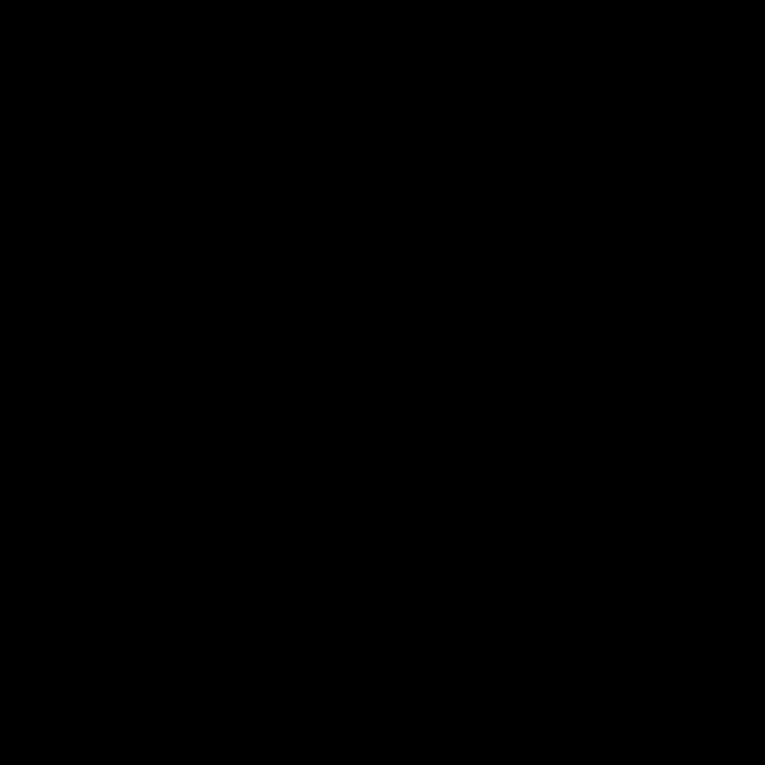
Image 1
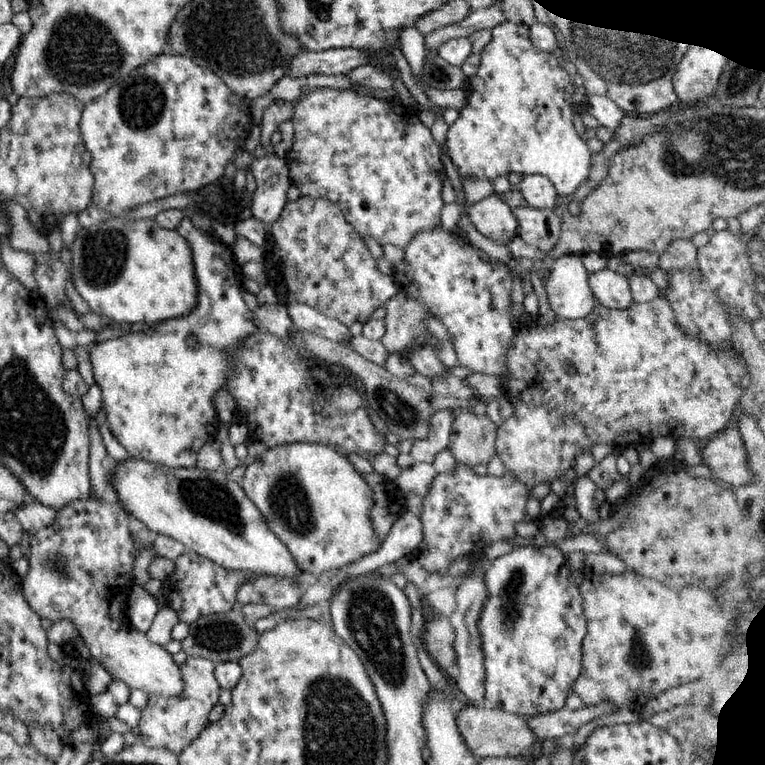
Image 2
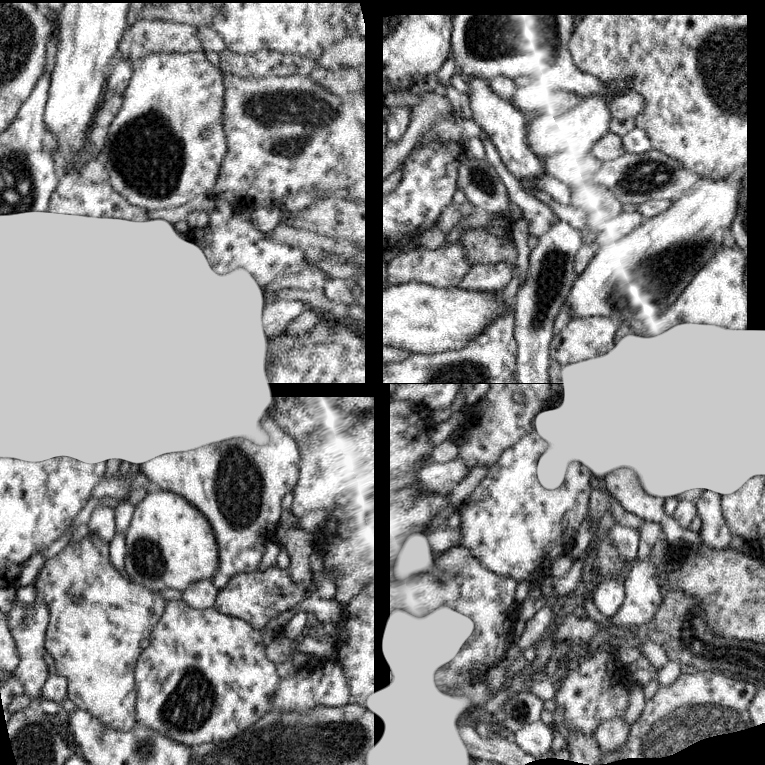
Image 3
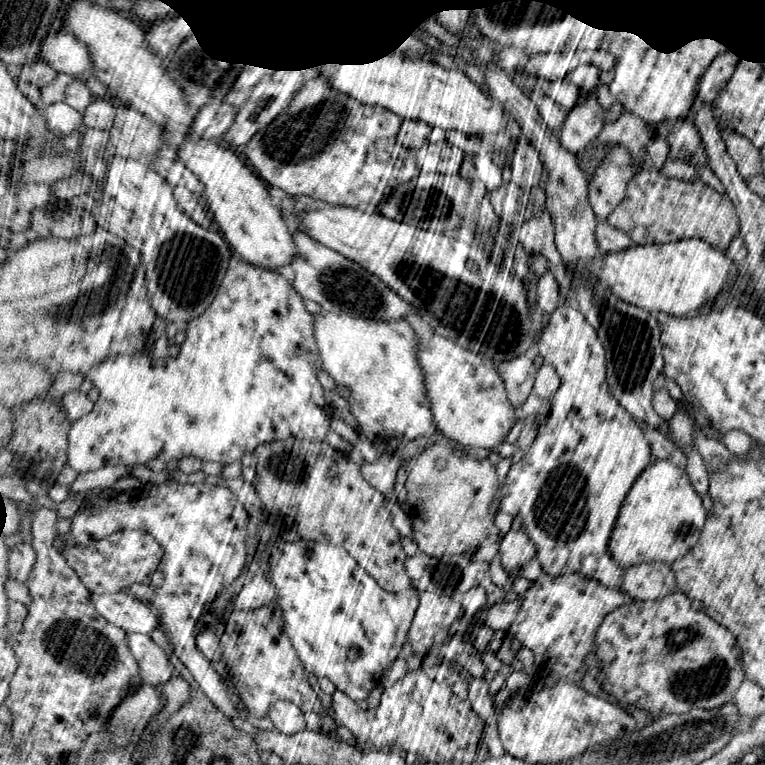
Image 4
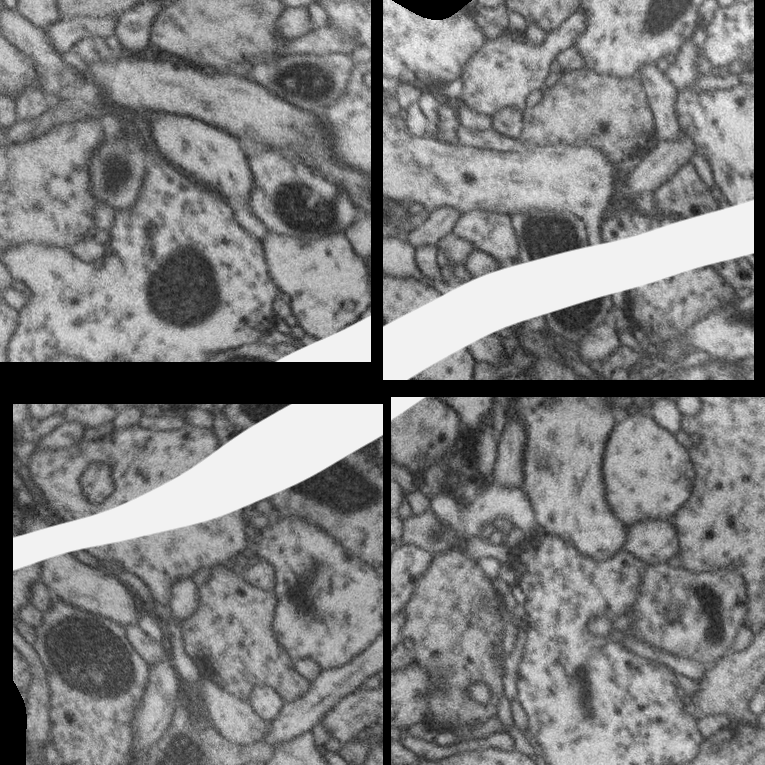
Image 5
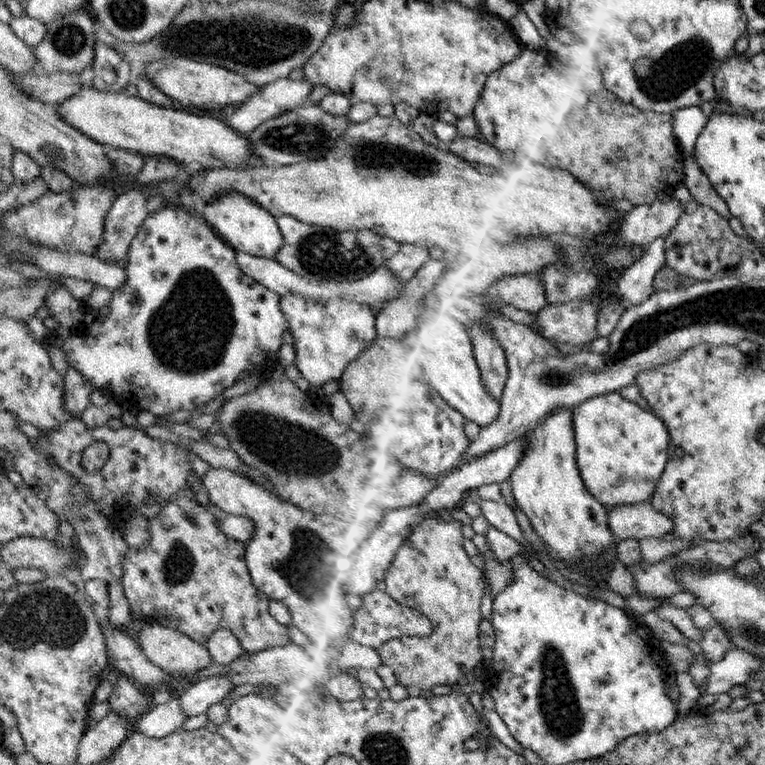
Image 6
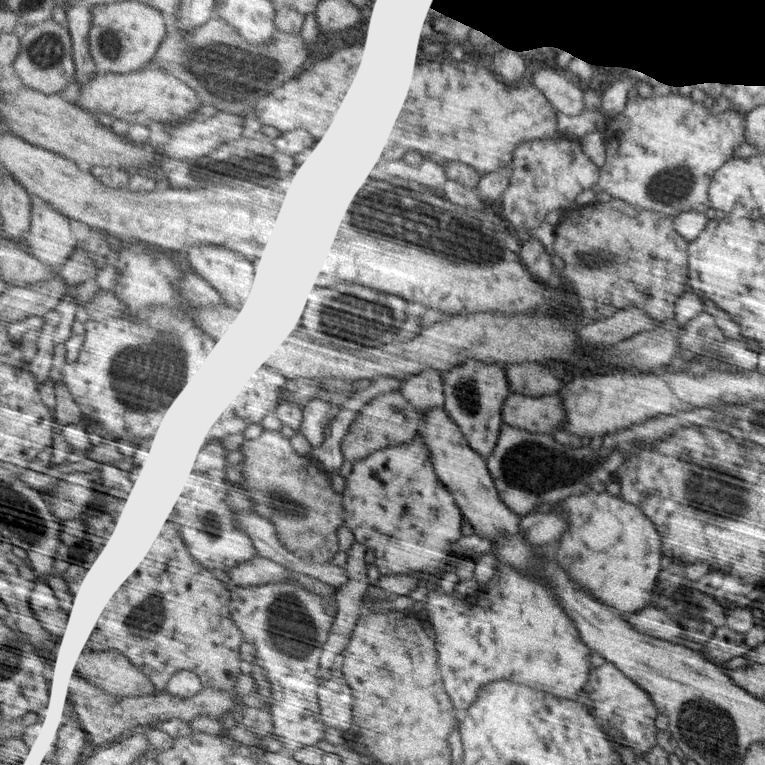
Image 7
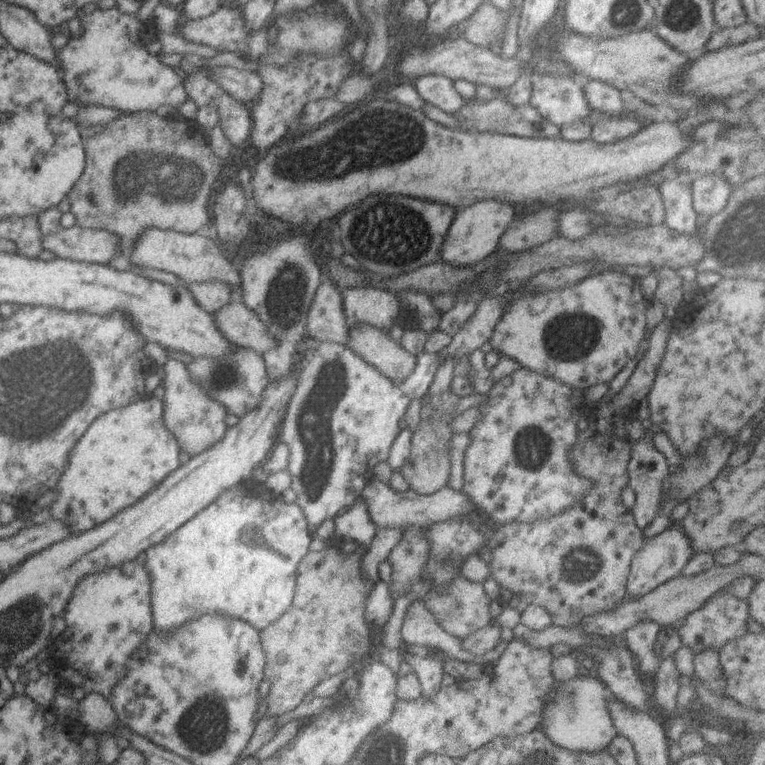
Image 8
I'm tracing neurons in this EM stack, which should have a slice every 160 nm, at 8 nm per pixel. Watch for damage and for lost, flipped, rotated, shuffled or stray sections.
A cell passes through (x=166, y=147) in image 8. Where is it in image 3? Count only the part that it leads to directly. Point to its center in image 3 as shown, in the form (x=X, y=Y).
(x=439, y=269)

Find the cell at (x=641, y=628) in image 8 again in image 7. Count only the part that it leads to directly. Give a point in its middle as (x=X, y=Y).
(x=73, y=744)

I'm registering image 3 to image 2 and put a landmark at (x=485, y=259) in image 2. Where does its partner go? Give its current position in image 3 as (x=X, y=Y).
(x=561, y=518)

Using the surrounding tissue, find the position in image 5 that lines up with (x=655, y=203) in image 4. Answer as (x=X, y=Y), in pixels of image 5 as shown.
(x=565, y=111)

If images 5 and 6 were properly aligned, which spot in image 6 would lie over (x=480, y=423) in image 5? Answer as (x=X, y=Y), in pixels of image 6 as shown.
(x=457, y=385)

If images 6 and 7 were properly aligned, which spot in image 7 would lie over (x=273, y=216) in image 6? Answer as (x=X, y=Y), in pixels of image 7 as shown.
(x=240, y=247)

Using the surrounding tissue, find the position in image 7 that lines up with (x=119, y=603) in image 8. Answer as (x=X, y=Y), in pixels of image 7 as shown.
(x=612, y=697)

